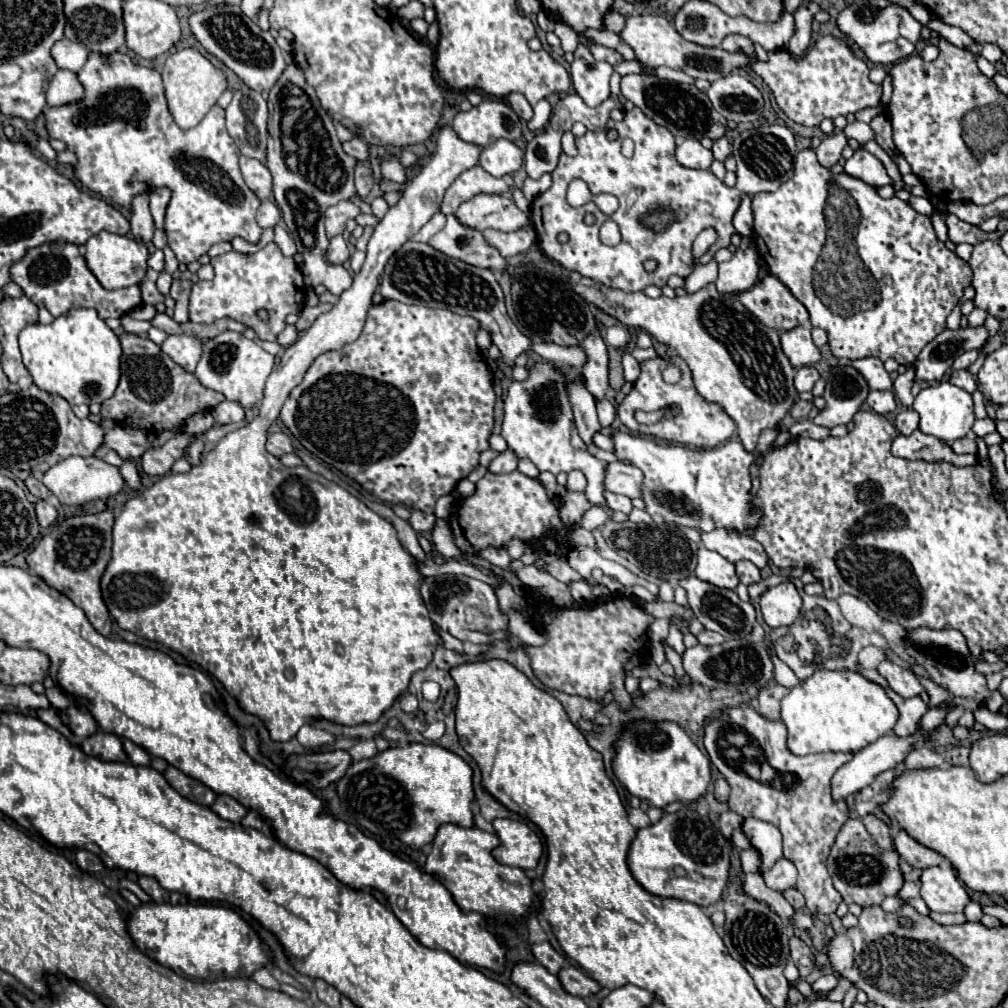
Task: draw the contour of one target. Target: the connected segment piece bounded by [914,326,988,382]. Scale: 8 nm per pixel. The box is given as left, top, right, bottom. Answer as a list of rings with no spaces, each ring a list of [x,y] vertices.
[[[958,328],[958,330],[944,330],[938,334],[924,350],[918,354],[914,362],[914,380],[918,382],[940,382],[944,374],[952,368],[956,356],[966,350],[980,348],[988,340],[988,330],[980,328]]]

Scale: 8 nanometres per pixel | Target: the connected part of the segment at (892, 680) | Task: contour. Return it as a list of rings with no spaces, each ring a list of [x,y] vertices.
[[[884,660],[878,664],[878,672],[888,680],[888,686],[904,696],[904,698],[912,698],[912,696],[920,696],[924,692],[924,686],[920,684],[920,680],[916,678],[914,672],[910,670],[904,670],[900,666],[896,666],[894,662],[890,660]]]

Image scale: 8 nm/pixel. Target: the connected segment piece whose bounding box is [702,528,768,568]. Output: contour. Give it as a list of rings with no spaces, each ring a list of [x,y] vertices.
[[[720,528],[720,530],[712,530],[708,534],[702,534],[702,542],[708,550],[718,552],[720,556],[728,558],[730,562],[750,560],[758,568],[768,566],[768,556],[766,556],[762,544],[752,540],[746,534],[738,534],[738,532]]]

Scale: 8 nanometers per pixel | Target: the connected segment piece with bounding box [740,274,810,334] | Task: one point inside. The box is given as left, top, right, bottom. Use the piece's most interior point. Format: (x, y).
(769, 300)

